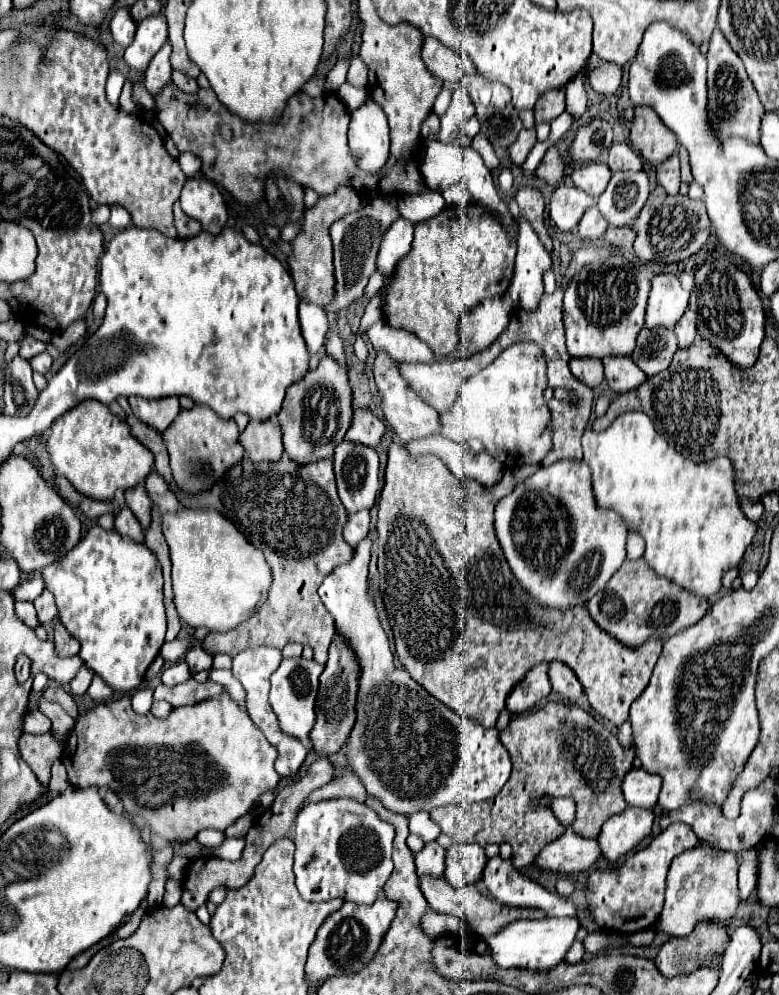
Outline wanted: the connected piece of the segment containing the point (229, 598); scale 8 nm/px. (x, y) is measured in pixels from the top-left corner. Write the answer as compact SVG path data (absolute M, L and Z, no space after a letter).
M180 508L162 518L164 538L170 546L174 604L180 620L214 632L228 632L248 620L266 602L272 572L264 554L252 546L236 526L214 508Z

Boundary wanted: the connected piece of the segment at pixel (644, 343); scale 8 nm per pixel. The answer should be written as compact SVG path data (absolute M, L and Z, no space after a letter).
M642 328L636 338L636 348L632 352L632 360L646 372L646 376L656 376L672 362L674 352L678 350L676 336L672 330L658 328Z

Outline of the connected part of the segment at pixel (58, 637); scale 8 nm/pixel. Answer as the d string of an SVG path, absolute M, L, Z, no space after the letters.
M56 622L56 632L54 632L54 644L58 656L74 656L80 650L80 642L70 636L70 632L62 626L62 622Z

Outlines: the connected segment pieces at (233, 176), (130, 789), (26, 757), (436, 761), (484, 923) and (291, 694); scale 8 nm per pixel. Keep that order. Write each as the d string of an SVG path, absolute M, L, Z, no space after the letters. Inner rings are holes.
M168 84L154 98L158 104L156 118L160 120L160 124L168 132L168 136L176 142L178 150L180 152L186 152L186 150L194 152L202 160L202 174L210 182L222 184L238 202L242 202L246 206L252 206L254 202L264 198L266 174L274 172L274 170L284 172L300 186L314 188L320 196L324 192L334 192L342 184L348 184L354 188L352 182L360 176L360 172L356 172L356 164L352 164L352 156L348 152L348 140L346 140L350 112L334 94L324 96L324 98L310 98L306 94L296 94L292 98L288 98L280 120L270 122L270 124L268 122L246 122L240 116L232 114L224 104L220 104L216 94L212 92L212 88L200 90L198 94L186 94L186 92L180 92L176 88L176 84ZM222 124L228 124L232 130L232 140L228 140L228 142L220 136Z
M224 692L224 694L218 694L218 696L214 696L214 698L208 698L208 700L200 702L200 704L174 708L174 710L170 712L170 716L164 718L164 720L160 720L160 718L156 718L156 716L152 716L152 714L146 714L146 716L136 714L136 712L132 710L132 706L130 706L130 696L124 694L122 698L118 698L118 700L114 700L114 702L108 702L108 704L98 704L96 708L92 708L92 710L88 710L84 716L80 716L80 718L76 720L76 726L74 726L74 730L72 730L72 734L70 734L68 740L70 740L70 742L68 742L68 748L70 748L70 752L72 752L72 758L70 758L70 760L72 760L72 770L74 770L74 772L72 772L74 778L70 780L70 784L72 784L74 788L90 788L90 786L94 786L94 788L110 788L110 790L114 790L114 792L118 794L118 798L122 800L124 810L126 810L126 814L128 814L130 818L140 816L140 818L144 820L144 824L148 826L150 834L160 836L160 838L164 838L164 840L168 840L168 842L172 842L172 840L178 840L178 842L192 840L194 834L196 834L198 830L204 830L204 828L212 828L212 830L224 832L224 830L226 830L230 824L234 824L240 816L244 816L244 814L250 812L252 804L258 800L258 796L260 796L262 792L274 790L276 784L278 784L278 780L280 780L278 772L274 770L276 748L270 748L268 740L264 740L264 736L260 736L260 730L252 724L252 720L248 720L248 714L246 714L244 710L240 710L240 706L238 706L234 700L230 700L230 696L228 696L226 692Z
M50 732L46 734L22 734L18 740L22 760L32 768L40 784L48 784L50 766L62 754L62 746Z
M376 532L368 534L356 548L350 562L336 566L326 580L322 582L318 594L322 604L332 614L336 628L346 636L348 644L356 652L362 674L360 674L360 692L356 702L356 724L346 744L346 758L350 768L360 776L368 794L376 796L388 810L410 816L414 812L430 812L436 806L445 804L467 805L494 798L510 776L510 756L498 740L496 728L484 728L476 720L456 716L450 708L436 702L418 682L414 682L406 670L396 668L392 652L388 646L388 636L380 626L378 612L368 594L368 562L370 548L376 542Z
M420 876L420 890L428 902L428 906L434 912L440 914L452 914L458 916L460 920L468 922L478 936L488 938L492 936L492 932L498 932L498 928L502 928L504 924L510 924L512 920L520 920L520 918L544 918L546 914L542 910L532 910L532 908L514 908L514 906L504 906L496 900L490 900L486 896L482 896L476 886L464 886L464 888L452 888L450 884L446 884L444 878L436 878L436 876Z
M282 660L282 664L276 668L276 672L270 676L270 706L278 718L280 730L300 742L308 742L308 734L314 728L316 712L316 692L318 692L318 678L322 674L322 666L314 660Z

